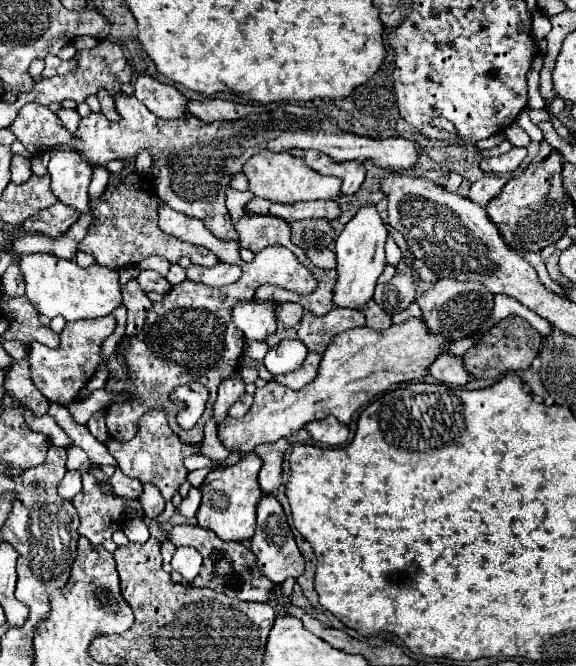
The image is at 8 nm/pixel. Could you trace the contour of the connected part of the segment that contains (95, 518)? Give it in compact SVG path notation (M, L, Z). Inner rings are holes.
M83 475L83 491L73 499L73 505L81 519L79 535L87 537L91 545L101 545L105 539L111 539L125 523L125 499L103 495L97 479L91 475Z

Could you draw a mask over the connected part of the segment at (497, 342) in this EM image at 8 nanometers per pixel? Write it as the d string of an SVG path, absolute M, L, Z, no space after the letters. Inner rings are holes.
M507 317L499 321L491 331L487 331L475 347L471 347L461 359L463 367L467 367L467 373L475 379L489 379L497 375L505 375L509 371L523 371L529 369L531 361L537 357L541 347L541 335L521 317Z

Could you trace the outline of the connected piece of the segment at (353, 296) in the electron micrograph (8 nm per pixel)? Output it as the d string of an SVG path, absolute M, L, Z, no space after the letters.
M373 203L363 205L357 215L345 225L343 233L335 241L337 253L337 285L333 289L333 301L339 307L363 307L371 297L377 285L377 277L385 269L385 241L387 229L383 225L381 215L377 213Z

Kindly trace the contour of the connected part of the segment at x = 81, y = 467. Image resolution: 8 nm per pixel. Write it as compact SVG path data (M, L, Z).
M69 447L67 449L67 469L73 469L73 471L89 471L93 465L89 461L89 457L79 449L79 447Z

